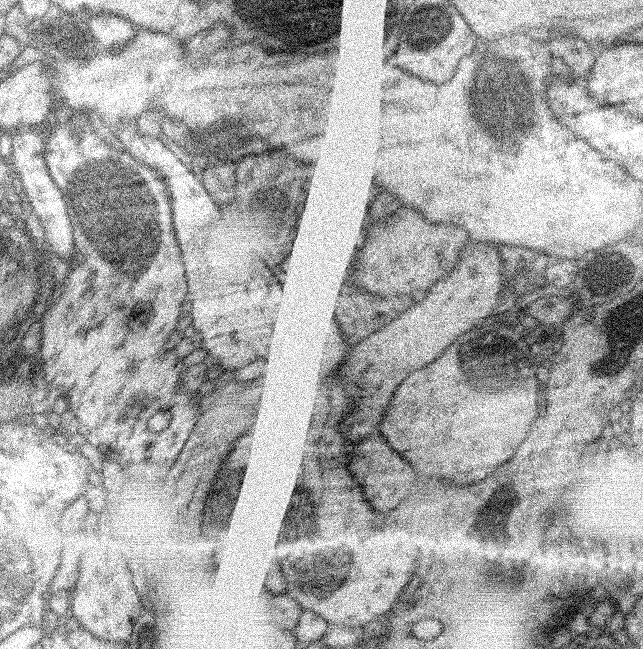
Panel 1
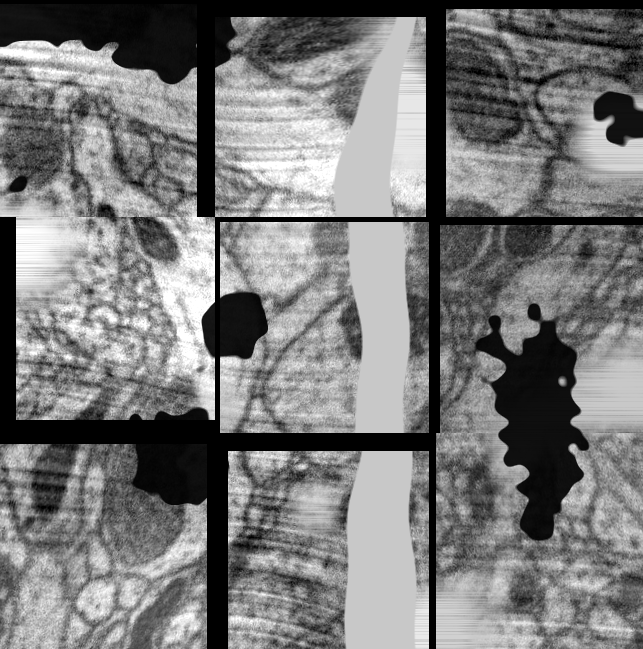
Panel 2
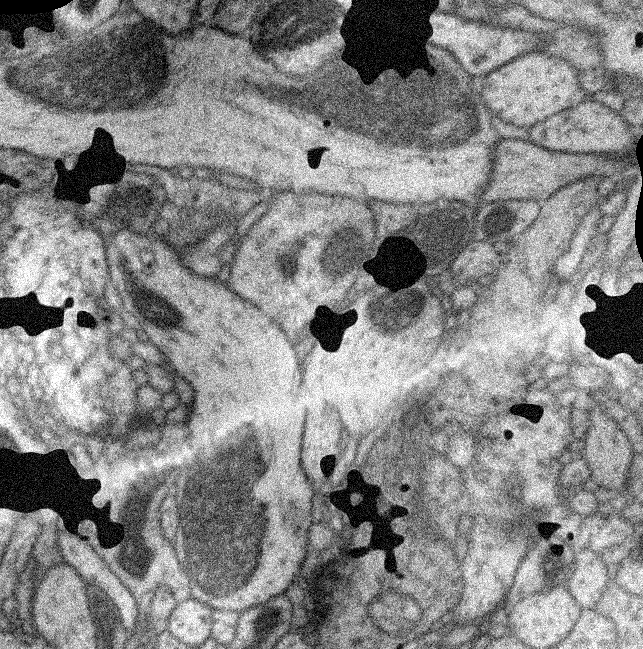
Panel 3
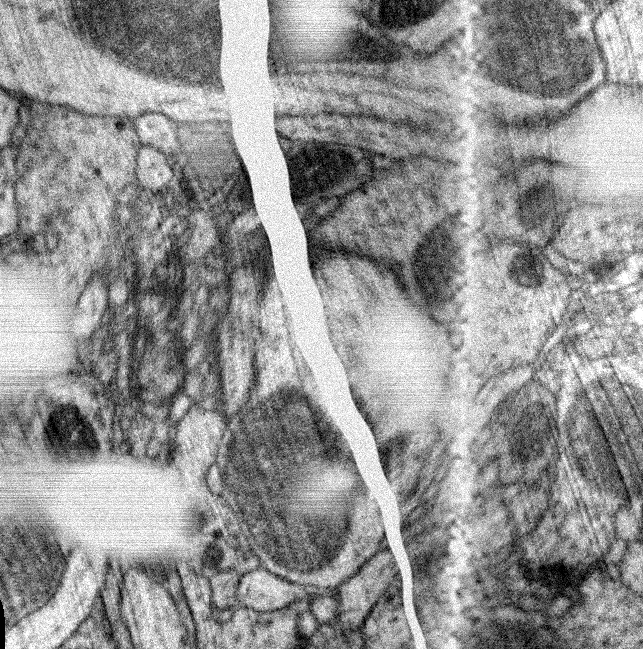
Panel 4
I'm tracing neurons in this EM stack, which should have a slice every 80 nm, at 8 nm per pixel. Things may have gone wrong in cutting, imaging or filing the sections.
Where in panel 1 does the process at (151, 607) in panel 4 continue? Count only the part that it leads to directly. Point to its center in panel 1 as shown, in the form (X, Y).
(106, 598)

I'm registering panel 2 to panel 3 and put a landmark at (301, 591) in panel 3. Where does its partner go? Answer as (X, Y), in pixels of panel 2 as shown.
(232, 559)

